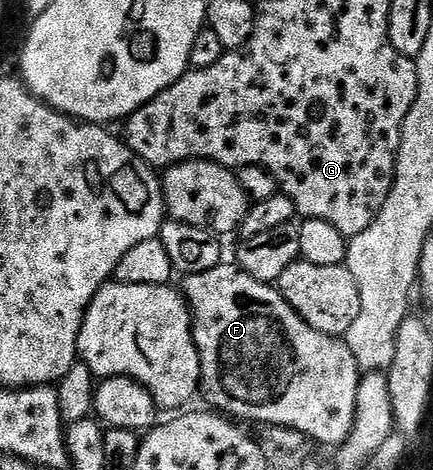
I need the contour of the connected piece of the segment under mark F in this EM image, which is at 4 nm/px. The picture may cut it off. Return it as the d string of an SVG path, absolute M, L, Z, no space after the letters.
M223 261L218 264L216 269L208 269L208 273L187 275L184 279L184 283L186 283L186 287L184 286L184 298L190 305L194 321L194 340L196 341L196 349L200 353L200 369L202 370L201 398L206 398L211 403L207 404L215 412L227 417L233 417L235 420L243 421L242 419L247 419L250 423L266 423L267 428L291 427L293 431L298 431L301 435L305 435L307 440L314 442L315 439L318 443L327 443L330 449L337 448L352 433L353 419L356 417L357 387L360 372L356 357L352 357L352 349L348 349L348 345L339 336L320 333L316 329L312 329L312 325L308 325L302 320L292 309L292 305L288 305L288 301L284 301L282 292L278 290L277 286L256 281L252 277L248 277L248 273L244 273L241 267L237 265L229 267L228 263Z

